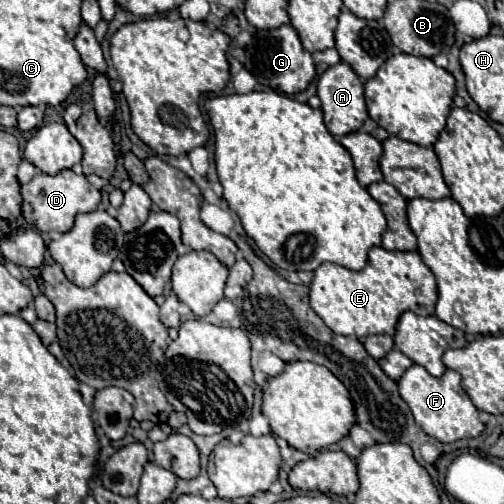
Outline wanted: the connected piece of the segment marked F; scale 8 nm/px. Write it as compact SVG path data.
M413 364L409 370L405 370L397 384L401 398L407 402L415 422L425 430L425 434L441 442L455 442L461 438L475 438L483 432L485 426L479 420L479 410L461 388L461 376L455 370L445 370L441 378L435 378L423 366Z

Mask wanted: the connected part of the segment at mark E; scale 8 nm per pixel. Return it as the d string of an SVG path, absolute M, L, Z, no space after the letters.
M373 246L369 260L361 270L349 270L331 262L321 264L313 272L309 286L309 304L315 314L335 332L343 336L363 338L369 334L395 334L399 316L407 310L419 316L435 314L437 286L433 272L423 264L419 252L385 250Z

